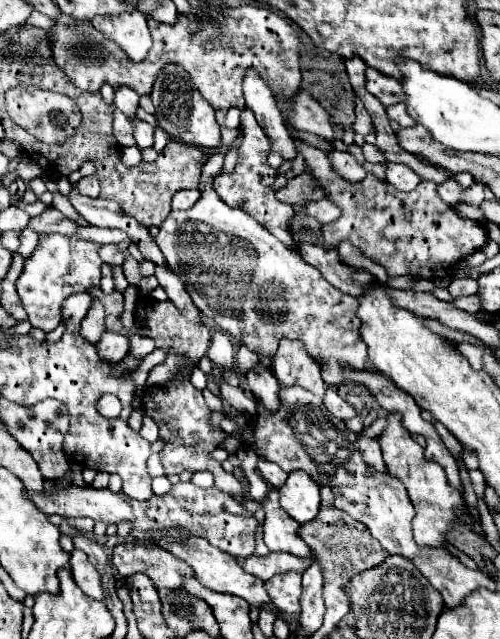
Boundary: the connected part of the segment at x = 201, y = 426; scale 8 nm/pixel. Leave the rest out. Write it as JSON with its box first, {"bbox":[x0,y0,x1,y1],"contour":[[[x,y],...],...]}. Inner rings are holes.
{"bbox":[143,377,243,495],"contour":[[[189,377],[175,381],[169,379],[163,385],[157,387],[147,387],[147,391],[143,393],[143,411],[147,417],[151,417],[157,427],[159,427],[159,437],[165,441],[163,451],[159,453],[159,459],[165,467],[165,473],[183,473],[183,471],[211,471],[215,477],[215,485],[229,495],[243,495],[243,487],[239,483],[239,479],[235,479],[235,475],[225,473],[221,463],[209,459],[209,451],[217,449],[227,437],[231,437],[231,433],[225,433],[223,429],[211,425],[209,421],[209,407],[205,405],[203,393],[199,389],[195,389],[189,381]]]}

